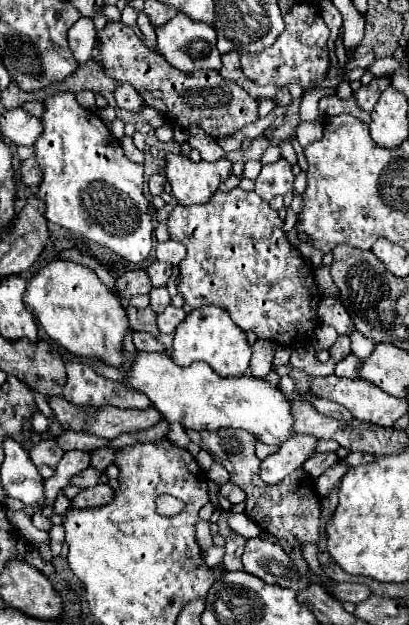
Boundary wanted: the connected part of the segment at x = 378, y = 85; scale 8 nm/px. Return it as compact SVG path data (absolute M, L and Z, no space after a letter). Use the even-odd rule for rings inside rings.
M372 79L370 85L362 85L358 91L354 91L354 101L360 109L364 111L372 111L378 97L382 95L382 91L390 85L390 79Z

